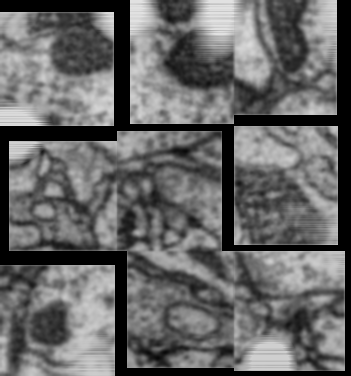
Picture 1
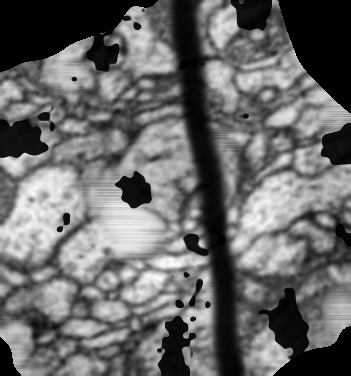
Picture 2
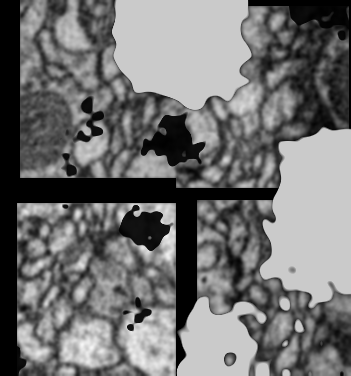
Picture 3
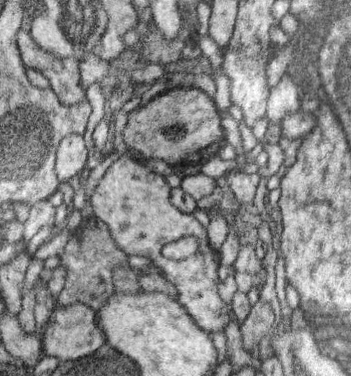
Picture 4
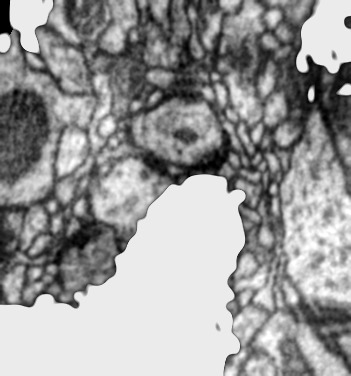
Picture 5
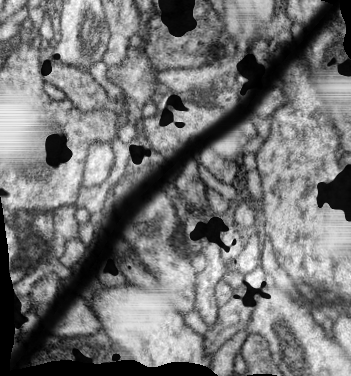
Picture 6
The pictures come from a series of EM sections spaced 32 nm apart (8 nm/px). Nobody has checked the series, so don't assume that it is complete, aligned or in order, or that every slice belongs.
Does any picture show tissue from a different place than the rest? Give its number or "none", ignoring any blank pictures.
1

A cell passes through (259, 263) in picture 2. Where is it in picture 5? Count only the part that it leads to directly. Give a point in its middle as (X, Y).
(278, 108)

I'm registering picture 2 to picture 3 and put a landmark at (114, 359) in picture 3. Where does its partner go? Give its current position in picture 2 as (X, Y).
(16, 176)

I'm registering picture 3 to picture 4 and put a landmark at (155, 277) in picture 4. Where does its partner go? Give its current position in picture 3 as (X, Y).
(170, 292)

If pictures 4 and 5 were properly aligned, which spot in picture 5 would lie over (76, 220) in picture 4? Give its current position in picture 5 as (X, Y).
(75, 229)

